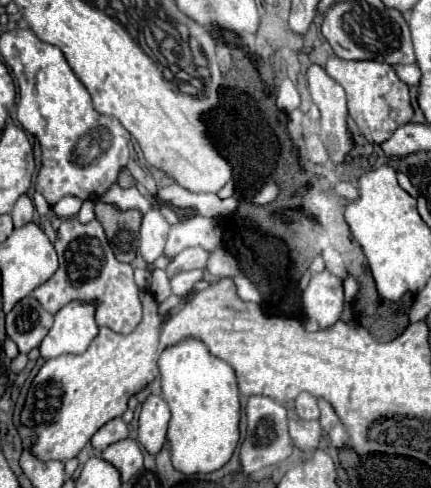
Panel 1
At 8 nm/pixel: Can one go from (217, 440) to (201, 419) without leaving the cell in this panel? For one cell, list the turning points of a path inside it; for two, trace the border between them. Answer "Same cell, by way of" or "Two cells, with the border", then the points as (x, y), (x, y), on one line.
Same cell, by way of (205, 438)

